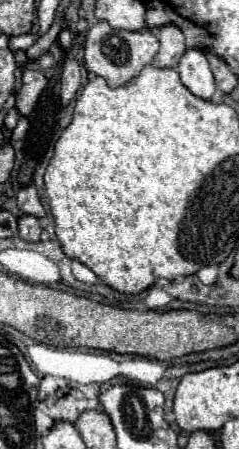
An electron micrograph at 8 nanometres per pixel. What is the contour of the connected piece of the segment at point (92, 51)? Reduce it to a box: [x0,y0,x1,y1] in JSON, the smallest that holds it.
[85,21,159,87]

